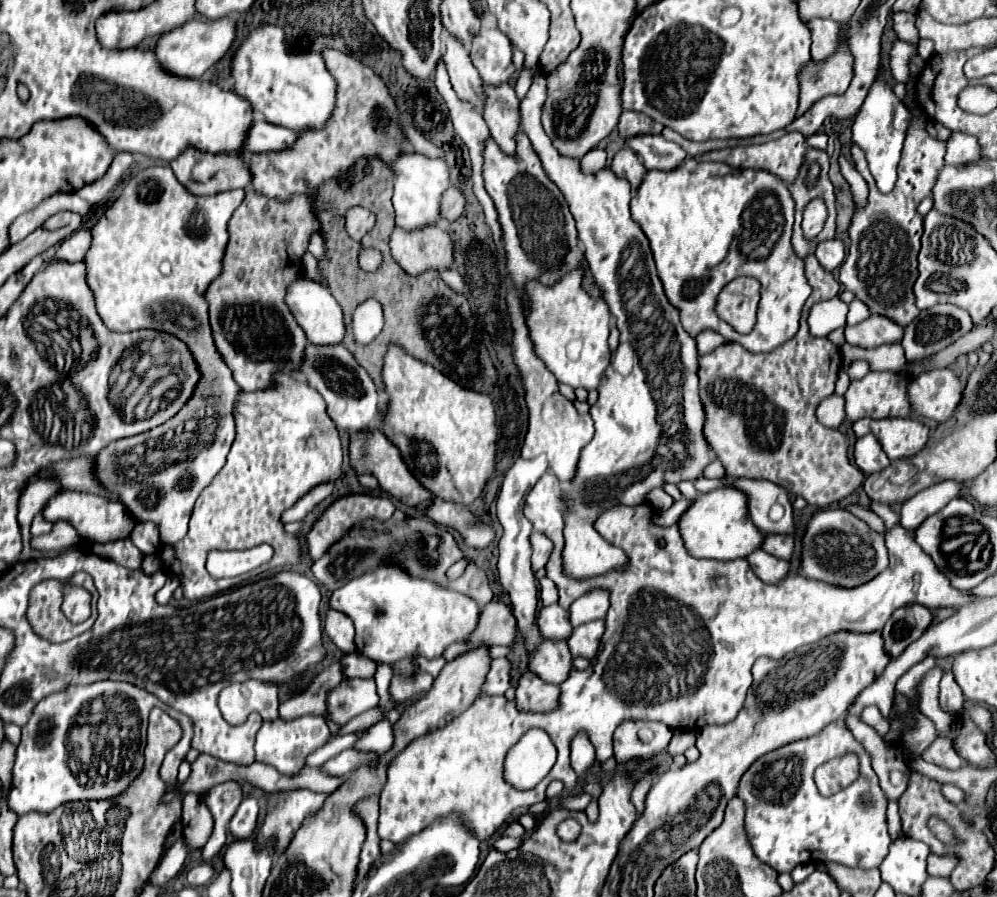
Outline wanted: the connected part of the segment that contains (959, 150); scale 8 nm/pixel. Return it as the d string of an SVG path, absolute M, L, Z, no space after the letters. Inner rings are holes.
M952 132L946 140L946 164L966 164L980 160L980 146L978 140L972 134L964 132Z

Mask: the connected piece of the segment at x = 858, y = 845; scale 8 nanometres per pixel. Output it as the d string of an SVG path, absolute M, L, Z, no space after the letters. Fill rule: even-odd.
M844 718L826 726L820 734L816 734L812 738L790 742L786 746L780 746L778 750L772 750L770 754L764 754L762 758L758 758L758 762L754 762L742 776L736 796L746 806L746 832L748 832L748 838L750 838L750 844L752 844L756 856L780 874L792 872L798 864L808 864L808 862L816 862L816 864L836 862L836 864L850 866L850 868L856 868L856 866L858 868L878 868L880 862L884 860L884 856L888 854L888 846L892 842L888 828L886 828L888 800L882 794L878 776L874 774L874 770L870 766L870 754L866 754L866 750L860 746L860 743L850 736L850 730L846 728ZM846 752L858 754L860 780L854 780L848 788L836 792L830 798L822 796L814 784L816 766L820 766L822 762L826 762L834 756L842 756ZM864 792L872 794L872 800L874 800L872 806L862 804L860 796Z

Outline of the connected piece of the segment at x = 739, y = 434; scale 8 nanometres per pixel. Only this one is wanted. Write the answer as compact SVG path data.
M814 256L806 258L806 278L812 286L812 294L808 296L802 308L800 330L792 336L786 344L774 348L766 354L752 354L744 346L736 342L728 342L726 346L716 348L714 352L700 358L700 398L706 408L706 426L704 434L706 440L716 454L716 458L724 464L726 474L736 478L756 478L756 480L770 480L796 496L802 496L808 504L818 508L828 508L834 502L854 494L862 482L864 472L858 470L856 464L848 458L848 440L842 432L822 426L814 412L820 400L834 392L834 382L840 370L840 354L838 348L826 338L814 338L808 332L808 312L816 302L830 300L838 296L840 284L834 280L830 272L826 272Z

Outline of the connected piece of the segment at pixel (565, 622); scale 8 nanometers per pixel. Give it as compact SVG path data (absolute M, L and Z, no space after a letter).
M558 604L552 606L544 606L538 614L538 626L544 634L544 638L550 640L568 640L572 634L572 626L570 626L570 618L568 618L568 610L564 610Z

